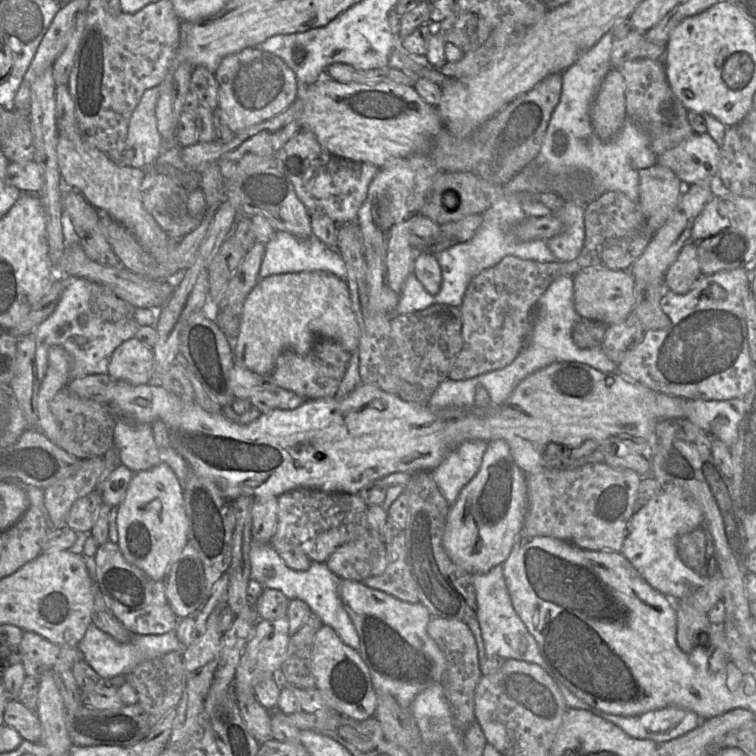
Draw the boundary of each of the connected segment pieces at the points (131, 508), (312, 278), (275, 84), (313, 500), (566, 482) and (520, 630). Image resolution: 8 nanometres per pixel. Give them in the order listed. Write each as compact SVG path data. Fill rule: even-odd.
M160 462L159 464L153 466L150 469L139 471L134 473L133 478L129 484L127 489L126 496L122 503L115 508L116 511L116 522L118 528L118 540L116 544L119 546L124 558L131 564L137 566L143 572L145 572L148 576L157 581L163 581L172 565L172 563L176 560L176 558L180 555L185 546L189 543L189 531L190 524L189 519L185 510L185 502L184 502L184 488L180 483L178 477L175 472L172 470L170 466L165 463Z
M306 271L260 278L245 299L239 333L235 339L230 339L230 342L237 366L269 376L274 370L277 358L285 350L304 355L312 350L319 339L327 338L337 341L351 354L358 348L361 332L347 282L328 272Z
M259 47L246 48L224 57L214 75L219 88L219 115L234 133L286 111L297 99L300 89L294 72L286 63Z
M300 488L278 497L277 528L270 543L288 540L298 545L311 562L324 563L339 546L370 532L367 522L368 505L357 494L328 493Z
M604 462L526 475L528 513L521 533L556 538L591 551L620 552L641 480L633 470L615 469Z
M496 566L486 573L472 573L476 591L475 616L480 626L485 656L498 655L506 660L517 659L537 664L551 676L553 670L544 660L538 644L513 608L502 566Z

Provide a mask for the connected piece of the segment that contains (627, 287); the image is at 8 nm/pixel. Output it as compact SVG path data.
M587 267L573 276L573 304L575 311L586 319L605 323L618 323L625 319L635 304L635 278L630 270Z

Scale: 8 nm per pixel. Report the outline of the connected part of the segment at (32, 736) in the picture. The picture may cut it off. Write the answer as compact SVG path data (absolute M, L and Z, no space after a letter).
M11 697L4 711L4 724L14 728L24 740L39 743L42 727L35 711L23 705L16 697Z

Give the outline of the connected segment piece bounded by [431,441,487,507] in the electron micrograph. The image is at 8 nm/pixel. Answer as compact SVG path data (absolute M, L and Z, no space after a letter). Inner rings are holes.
M467 441L449 452L438 467L431 471L447 503L452 507L464 486L477 474L483 459L487 443L484 441Z

